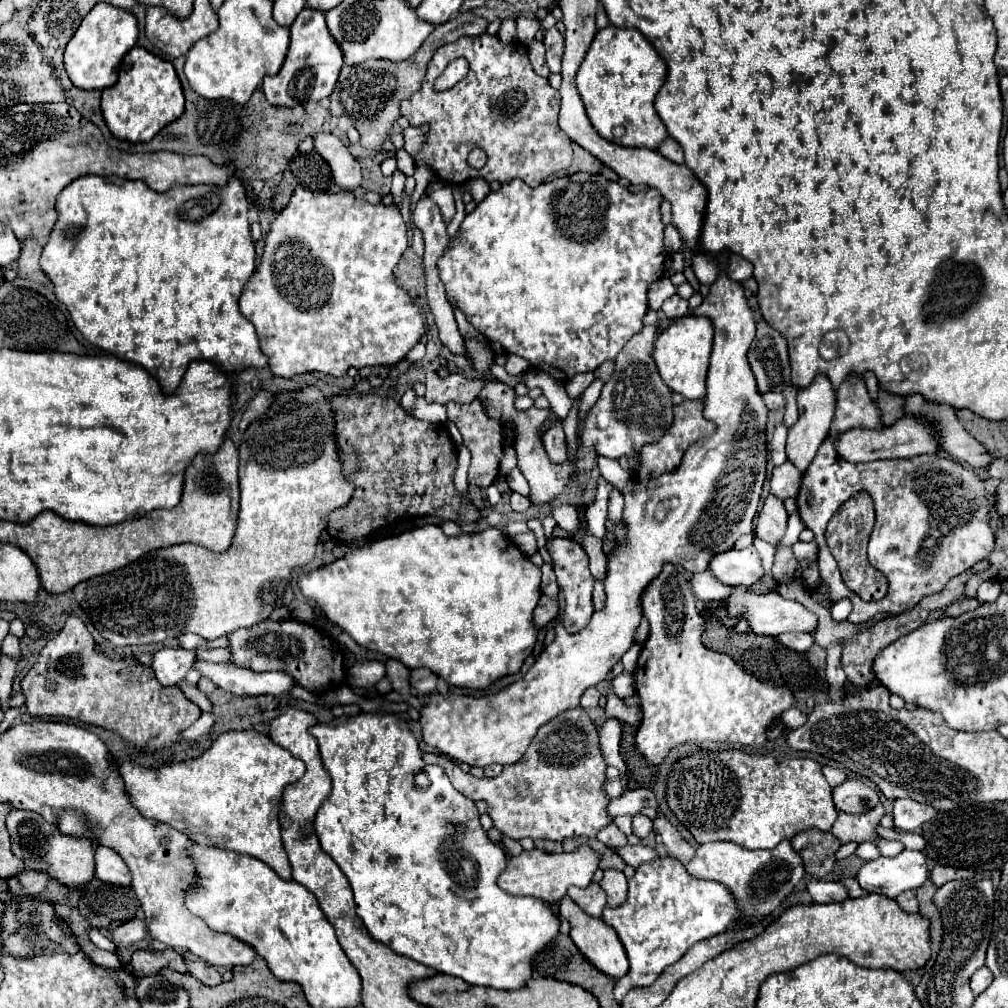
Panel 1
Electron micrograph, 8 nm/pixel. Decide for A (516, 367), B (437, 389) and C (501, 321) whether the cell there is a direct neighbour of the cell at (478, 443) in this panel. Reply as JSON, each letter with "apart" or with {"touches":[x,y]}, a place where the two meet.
{"A":"apart","B":{"touches":[461,402]},"C":"apart"}

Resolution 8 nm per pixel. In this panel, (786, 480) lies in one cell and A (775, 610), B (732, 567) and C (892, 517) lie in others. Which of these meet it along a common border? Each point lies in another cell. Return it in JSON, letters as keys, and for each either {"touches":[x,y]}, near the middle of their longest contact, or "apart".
{"A":"apart","B":"apart","C":{"touches":[800,484]}}

